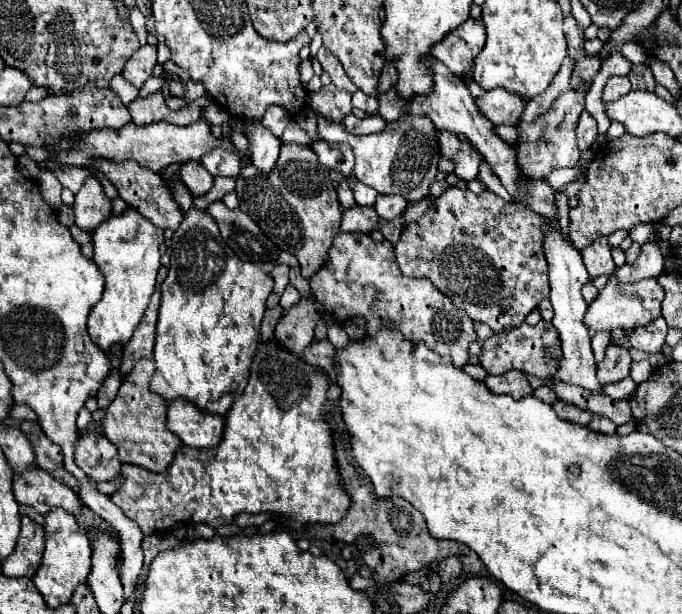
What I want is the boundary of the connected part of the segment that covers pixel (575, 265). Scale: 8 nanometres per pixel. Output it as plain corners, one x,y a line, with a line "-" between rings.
547,229
545,233
545,255
547,255
547,263
549,263
549,281
551,281
551,305
555,309
555,317
553,317
553,325
559,331
561,337
561,345
563,345
563,359
559,363
559,371
555,373
555,377
551,377
552,385
555,381
563,381
563,383
575,383
579,387
583,387
585,391
591,393
599,393
601,391
601,383
595,377
595,359
591,353
591,337
587,333
587,325
583,325
583,313
587,311
587,303
581,297
581,287
591,281
583,261
581,261
581,253
563,239
561,231
551,231

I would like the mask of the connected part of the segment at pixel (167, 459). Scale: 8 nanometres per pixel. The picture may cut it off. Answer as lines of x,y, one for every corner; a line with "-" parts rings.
141,363
135,365
135,369
123,379
117,397
111,401
111,405
105,409
105,417
101,421
105,437
115,443
119,451
121,463
131,463
137,467
143,467
147,471
165,473
167,465
171,463
175,451
183,445
177,435
173,435
165,427
165,413
167,403
157,393
151,393
149,379
153,375
155,367
145,367

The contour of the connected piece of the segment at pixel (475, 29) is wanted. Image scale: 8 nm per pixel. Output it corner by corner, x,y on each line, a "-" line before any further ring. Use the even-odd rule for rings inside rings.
467,19
459,29
453,29
443,41
431,47
431,57
449,67
453,75
463,75
473,67
473,59
485,45
485,25
481,19

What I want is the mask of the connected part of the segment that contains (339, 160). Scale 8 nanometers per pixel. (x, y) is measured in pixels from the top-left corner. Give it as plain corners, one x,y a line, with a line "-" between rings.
319,141
313,145
313,149
315,149
321,165
325,165
333,171
339,171
345,179
351,177
355,159
353,159
353,151
351,151
351,147
347,147
347,143

